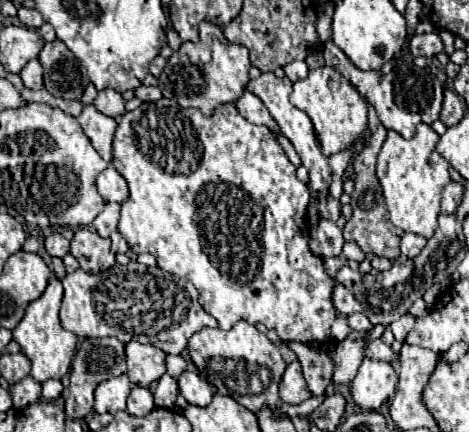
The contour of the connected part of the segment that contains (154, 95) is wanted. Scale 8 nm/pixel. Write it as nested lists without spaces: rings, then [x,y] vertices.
[[[141,85],[141,87],[135,89],[135,97],[141,99],[141,101],[155,103],[155,101],[159,101],[163,95],[161,95],[161,91],[159,91],[157,87],[145,87],[145,85]]]

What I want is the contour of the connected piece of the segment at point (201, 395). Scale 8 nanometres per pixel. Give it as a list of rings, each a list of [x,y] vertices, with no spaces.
[[[185,371],[179,379],[179,391],[181,395],[191,403],[191,405],[199,405],[199,407],[205,407],[211,403],[211,397],[213,397],[213,391],[211,391],[211,385],[201,379],[197,373],[189,373]]]

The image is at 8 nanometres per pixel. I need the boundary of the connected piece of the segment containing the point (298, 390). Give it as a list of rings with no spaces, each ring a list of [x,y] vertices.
[[[293,361],[287,365],[283,379],[279,383],[279,397],[289,405],[299,405],[301,401],[311,397],[307,383],[303,379],[303,373],[301,373],[299,361]]]

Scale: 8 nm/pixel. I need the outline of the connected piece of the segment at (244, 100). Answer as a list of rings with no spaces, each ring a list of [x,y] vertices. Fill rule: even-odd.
[[[243,91],[243,95],[237,99],[237,109],[239,109],[239,113],[247,119],[247,121],[251,121],[251,123],[257,123],[257,125],[267,125],[270,130],[281,134],[280,128],[277,123],[273,121],[273,117],[269,115],[269,111],[267,111],[267,107],[263,105],[263,101],[257,97],[257,95],[253,95],[251,91]]]

